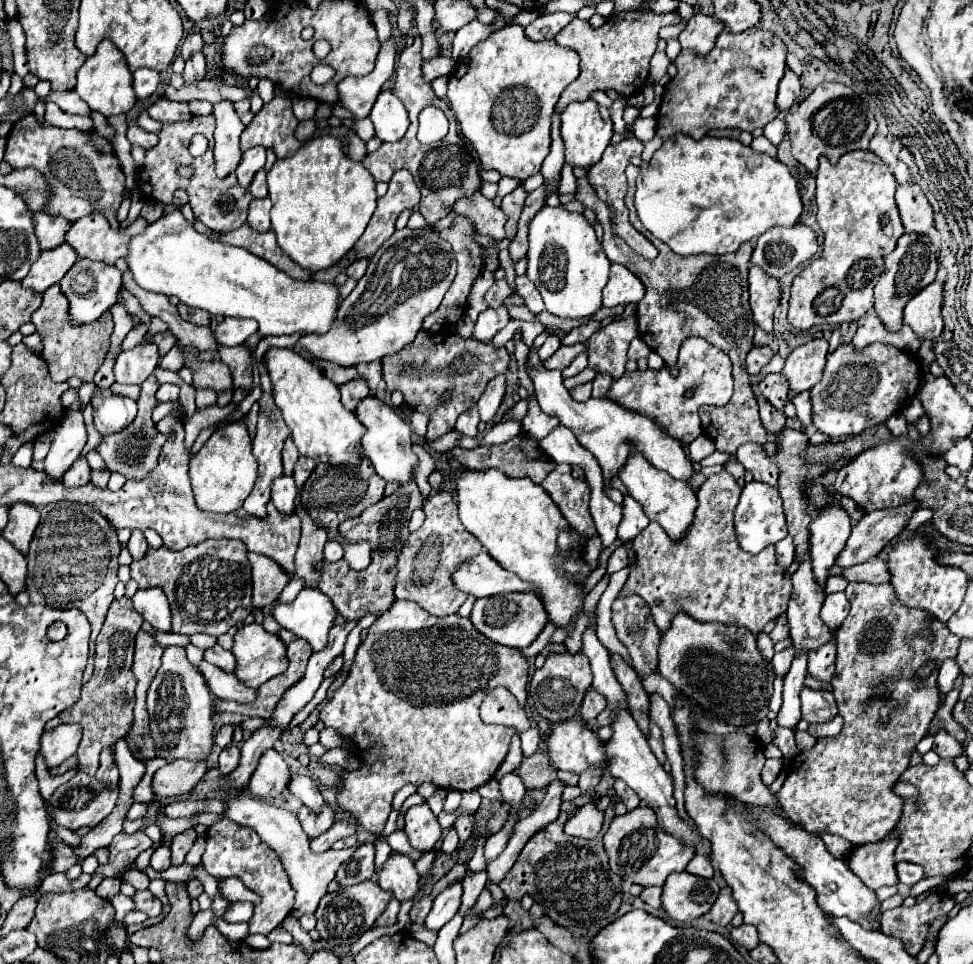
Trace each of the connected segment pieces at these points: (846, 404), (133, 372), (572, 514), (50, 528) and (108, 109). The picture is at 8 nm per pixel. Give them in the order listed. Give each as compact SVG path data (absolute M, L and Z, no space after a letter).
M873 342L863 350L857 350L853 344L841 344L835 352L831 352L827 356L823 376L811 388L813 426L819 432L827 434L829 438L843 438L843 436L861 434L863 430L867 430L871 426L885 424L891 414L899 412L905 406L905 402L915 396L919 382L921 382L921 368L919 368L919 360L915 354L911 358L907 352L903 352L891 344L883 344L883 342Z
M141 342L131 350L123 350L115 364L115 382L141 384L153 374L159 358L159 348L151 342Z
M557 464L541 486L553 498L553 502L559 504L563 516L581 536L587 540L597 536L593 518L589 514L589 484L585 484L583 478L575 480L569 464Z
M63 500L41 506L39 510L41 510L41 524L35 530L27 556L29 572L25 588L31 596L31 604L47 604L53 608L61 606L79 608L91 622L93 632L89 650L93 650L95 638L113 602L115 584L119 582L117 556L121 544L117 540L117 532L109 524L109 520L101 516L97 510L93 510L89 504Z
M101 42L97 46L97 52L89 56L85 64L79 68L75 92L81 96L83 102L87 102L91 110L101 112L103 116L127 114L137 102L137 96L133 90L133 74L129 72L129 66L123 54L111 42Z

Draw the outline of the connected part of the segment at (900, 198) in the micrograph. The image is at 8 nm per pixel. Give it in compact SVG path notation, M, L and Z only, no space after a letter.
M899 184L895 192L895 202L899 206L905 232L929 234L929 230L933 228L933 208L919 184Z

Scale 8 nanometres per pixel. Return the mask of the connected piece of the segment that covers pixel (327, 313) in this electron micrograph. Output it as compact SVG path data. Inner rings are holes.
M179 210L161 216L157 222L147 224L141 234L133 236L125 262L141 288L177 296L183 304L207 310L211 316L253 318L263 336L327 332L339 306L337 284L319 280L295 282L249 250L199 234Z

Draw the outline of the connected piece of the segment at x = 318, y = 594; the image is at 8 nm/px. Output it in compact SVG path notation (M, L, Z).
M303 588L293 602L275 602L273 618L281 628L307 640L317 652L323 648L323 644L327 644L327 634L337 614L331 600L321 590Z

